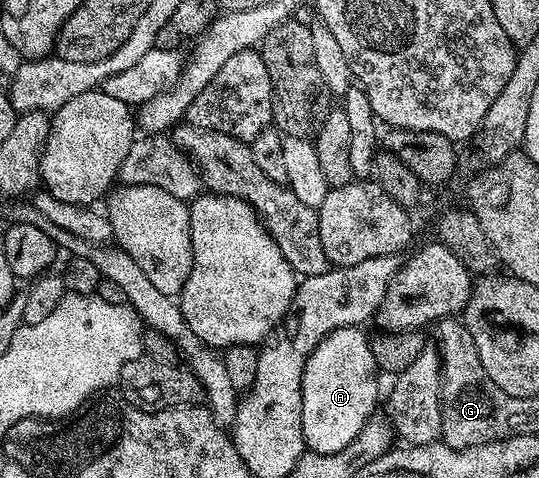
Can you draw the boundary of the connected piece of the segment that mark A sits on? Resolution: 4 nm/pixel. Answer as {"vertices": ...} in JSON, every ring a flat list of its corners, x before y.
{"vertices":[[360,327,335,329,306,359,300,384,300,418,305,446,313,453,342,451,376,411,378,370,369,334,364,331]]}

